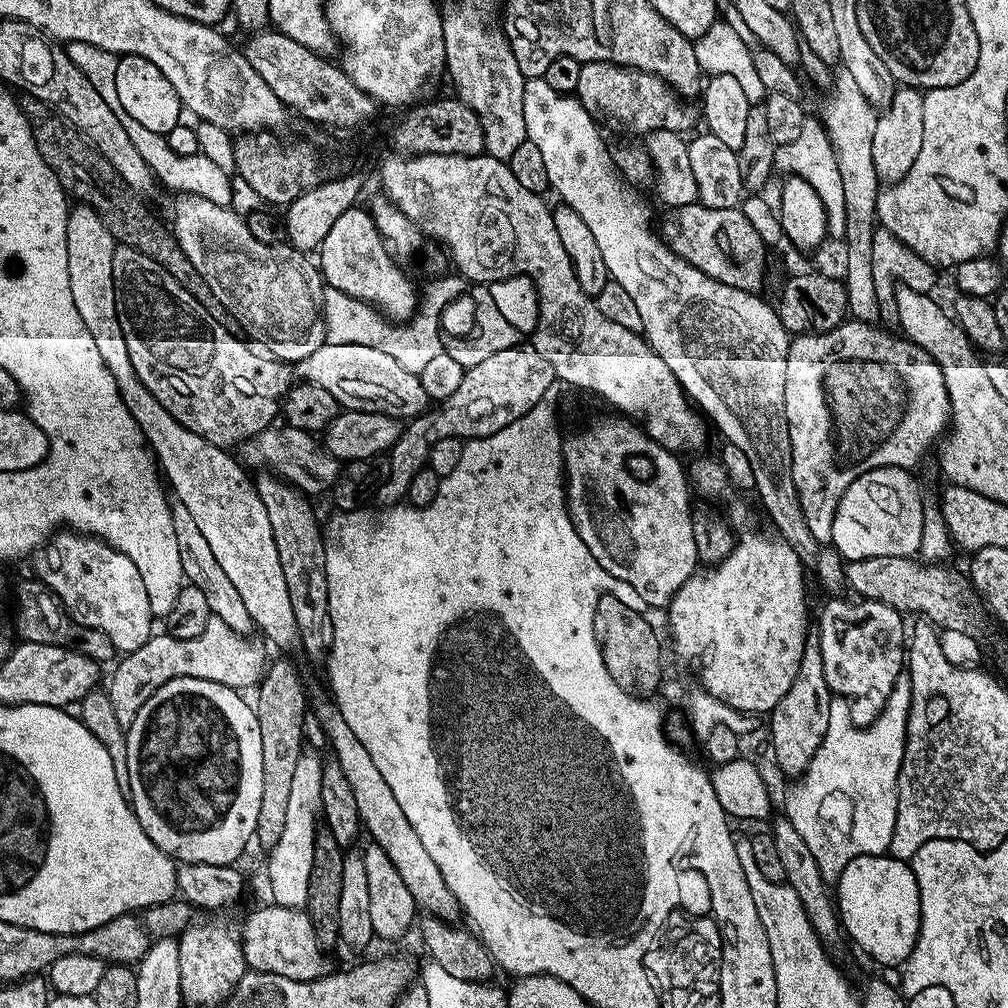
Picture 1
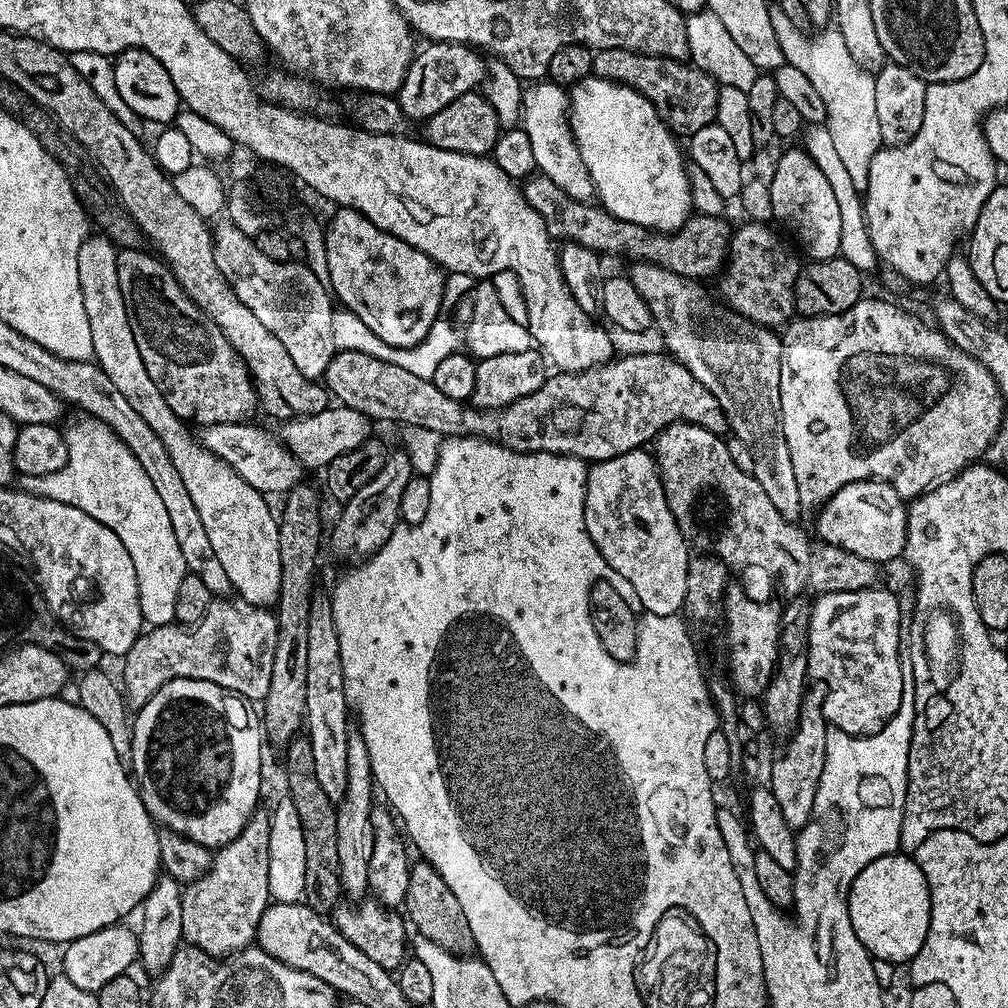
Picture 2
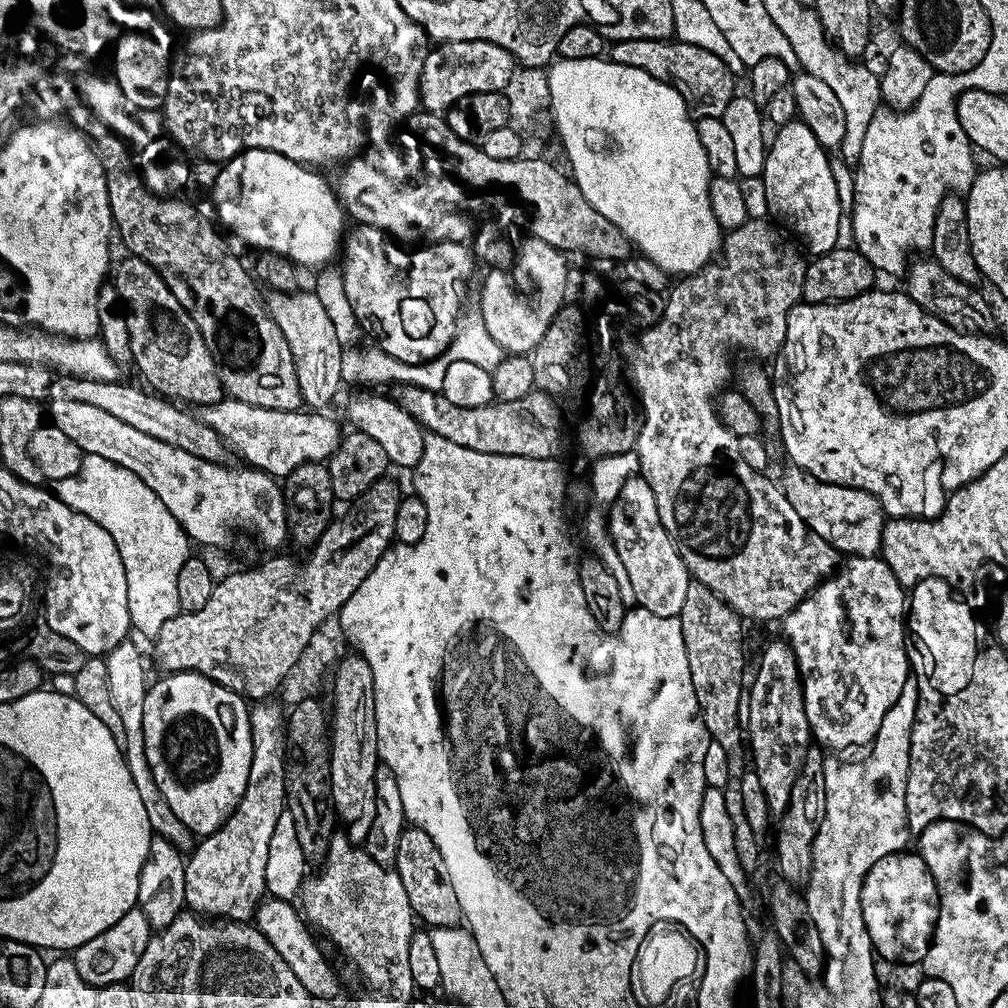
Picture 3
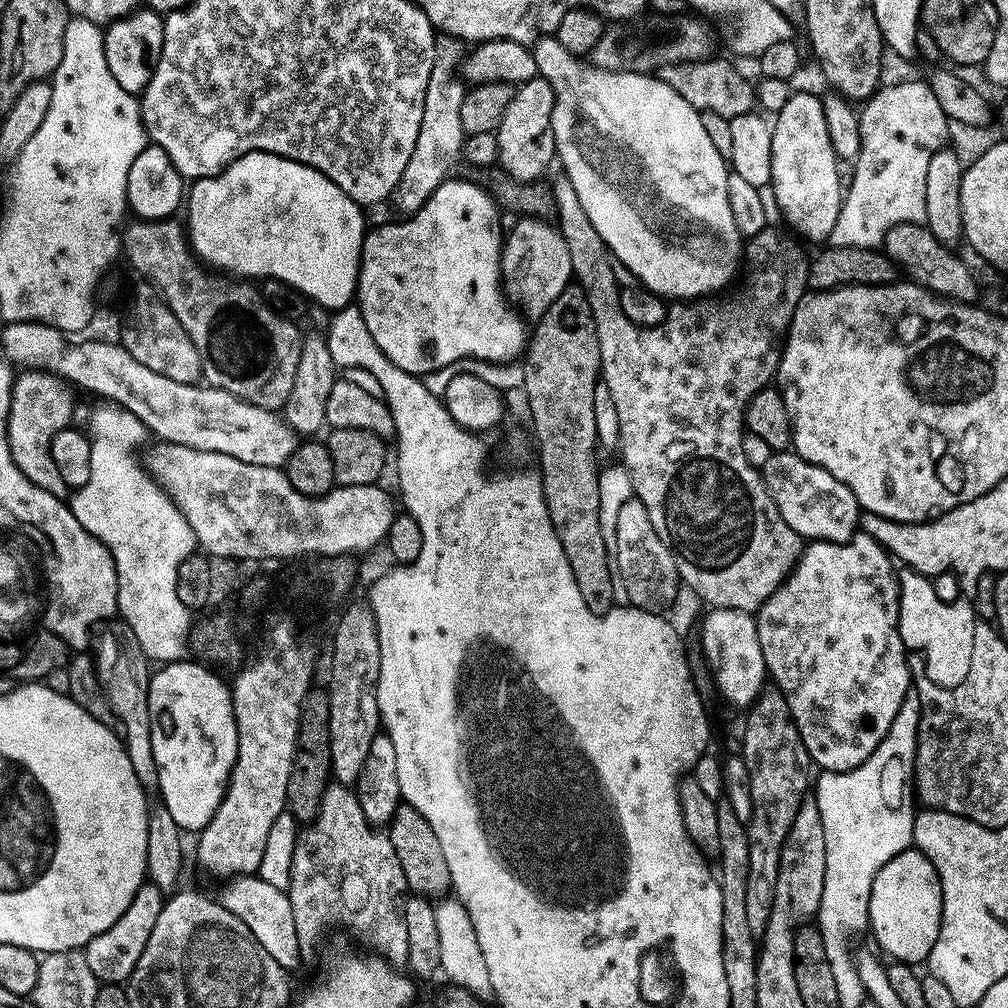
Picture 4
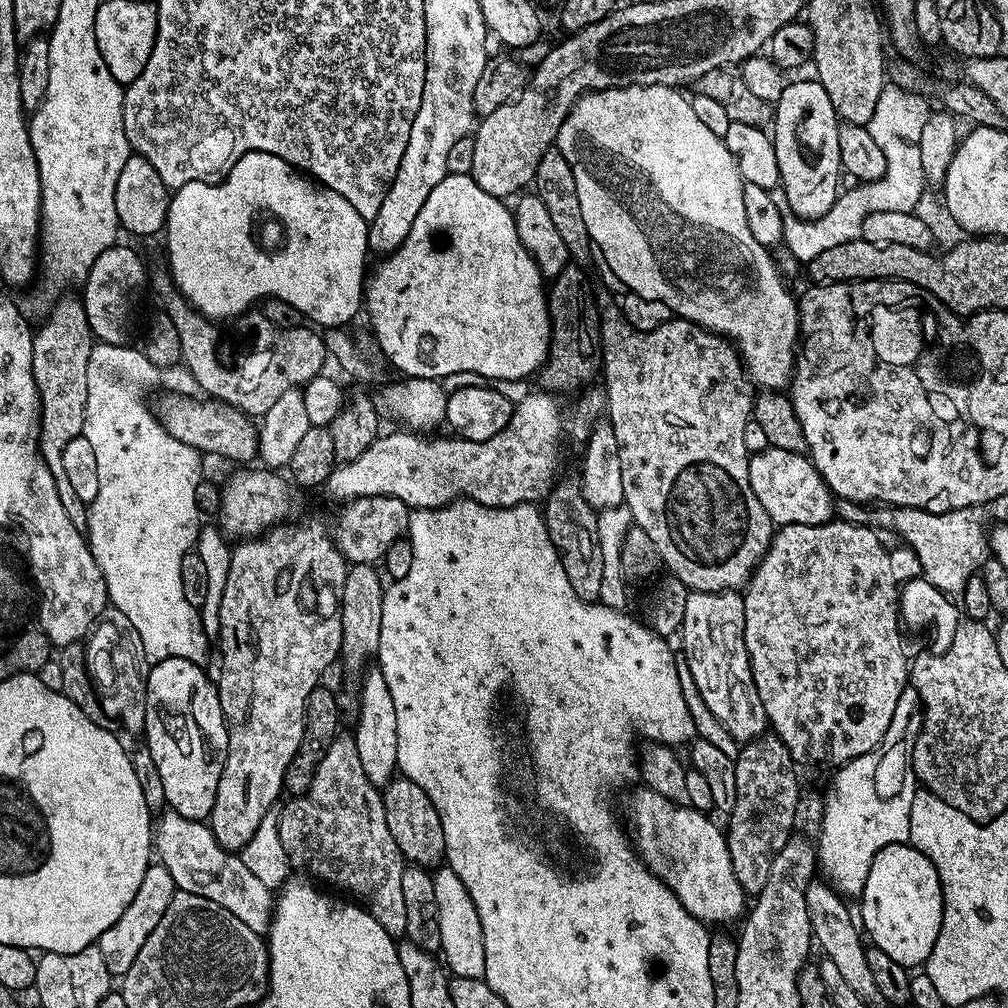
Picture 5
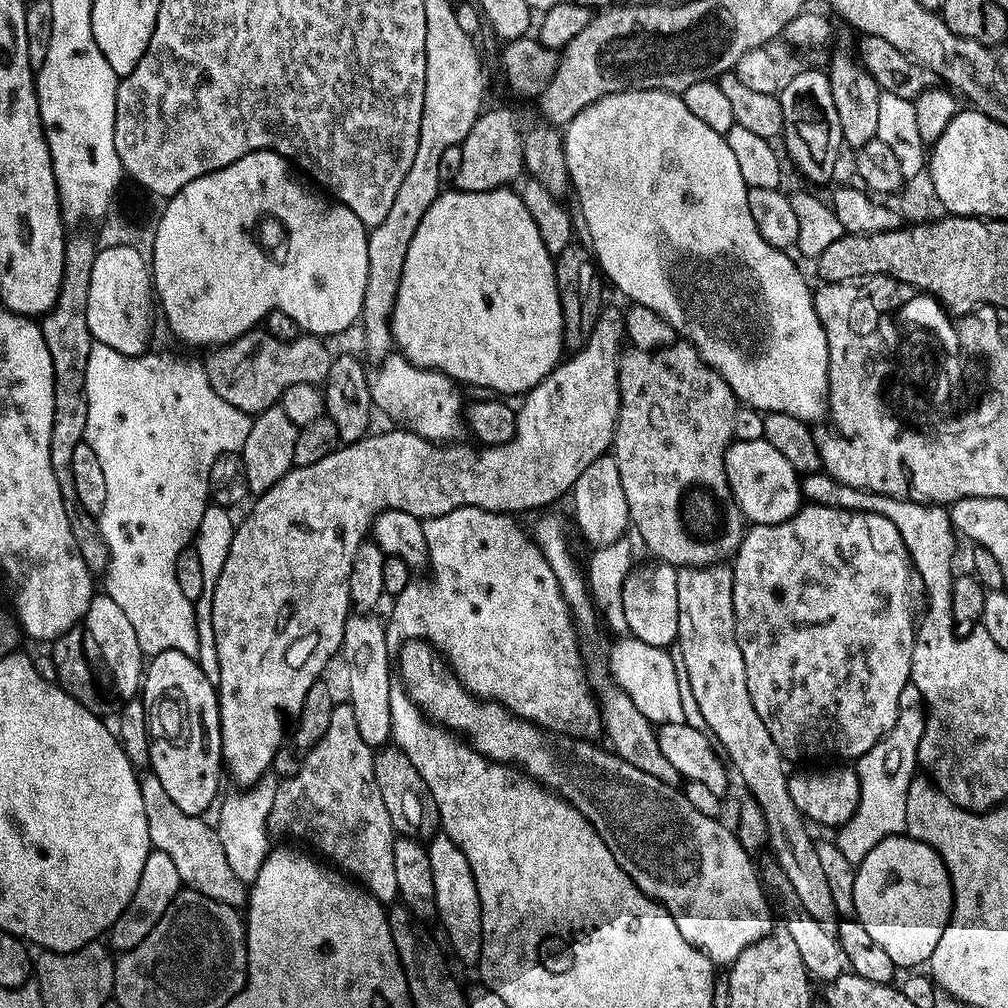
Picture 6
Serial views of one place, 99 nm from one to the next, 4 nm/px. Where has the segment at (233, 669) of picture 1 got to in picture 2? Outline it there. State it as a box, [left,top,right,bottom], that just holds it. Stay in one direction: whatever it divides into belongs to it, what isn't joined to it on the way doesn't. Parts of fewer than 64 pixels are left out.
[122,602,276,710]

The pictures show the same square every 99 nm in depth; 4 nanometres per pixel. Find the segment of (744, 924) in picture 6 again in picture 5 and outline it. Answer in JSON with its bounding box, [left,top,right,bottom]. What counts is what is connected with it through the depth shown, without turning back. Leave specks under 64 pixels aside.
[632,786,746,926]

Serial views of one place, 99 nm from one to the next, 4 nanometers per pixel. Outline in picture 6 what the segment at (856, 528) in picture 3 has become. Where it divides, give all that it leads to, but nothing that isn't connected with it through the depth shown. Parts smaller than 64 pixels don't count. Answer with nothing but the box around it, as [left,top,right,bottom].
[724,439,802,524]

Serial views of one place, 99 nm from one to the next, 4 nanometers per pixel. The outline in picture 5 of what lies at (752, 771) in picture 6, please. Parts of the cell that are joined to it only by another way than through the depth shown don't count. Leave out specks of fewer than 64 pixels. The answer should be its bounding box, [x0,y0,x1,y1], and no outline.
[682,591,882,1005]

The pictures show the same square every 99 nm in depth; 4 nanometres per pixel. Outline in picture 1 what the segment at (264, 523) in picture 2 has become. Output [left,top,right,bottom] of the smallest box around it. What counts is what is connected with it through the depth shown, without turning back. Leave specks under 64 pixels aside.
[66,202,300,649]

